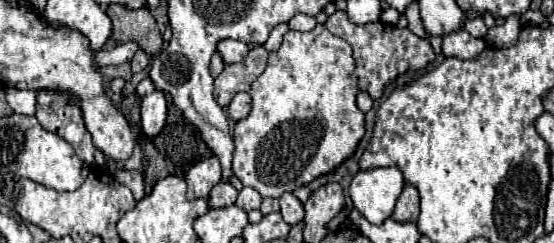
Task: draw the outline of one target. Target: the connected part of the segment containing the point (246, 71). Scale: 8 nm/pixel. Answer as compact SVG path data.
M254 46L246 60L238 62L238 64L226 64L224 70L220 72L220 76L214 80L214 100L226 108L230 104L230 100L234 98L236 92L248 90L252 86L252 82L264 72L268 62L268 52L264 46Z

